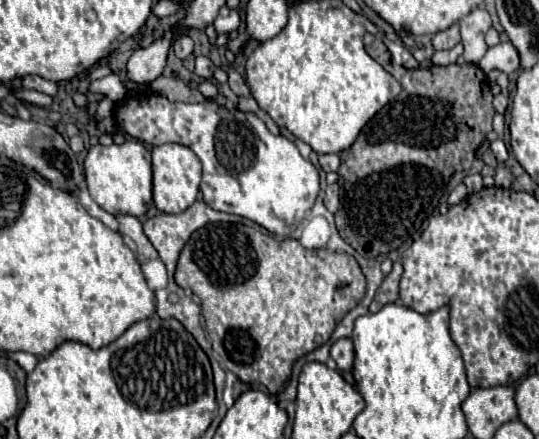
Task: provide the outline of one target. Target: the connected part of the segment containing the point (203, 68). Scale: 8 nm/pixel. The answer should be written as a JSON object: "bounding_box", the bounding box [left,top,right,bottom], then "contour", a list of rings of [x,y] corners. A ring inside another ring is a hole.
{"bounding_box":[194,57,214,81],"contour":[[[196,57],[196,69],[194,69],[194,73],[198,77],[202,77],[204,81],[208,81],[212,77],[212,73],[214,73],[212,61],[208,57]]]}

